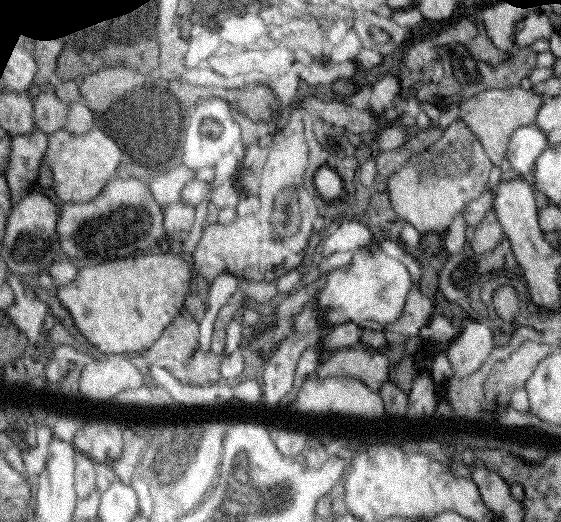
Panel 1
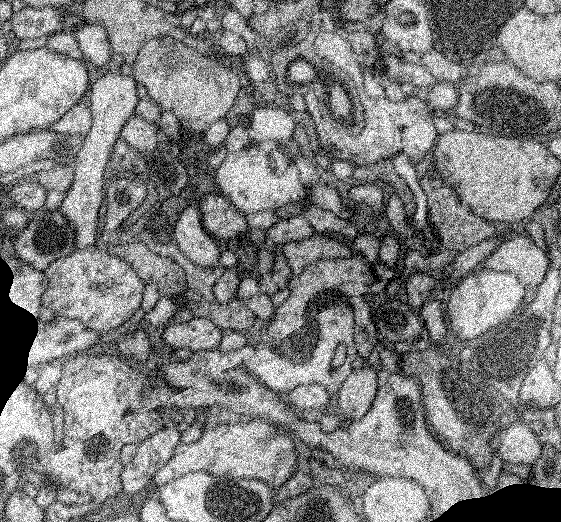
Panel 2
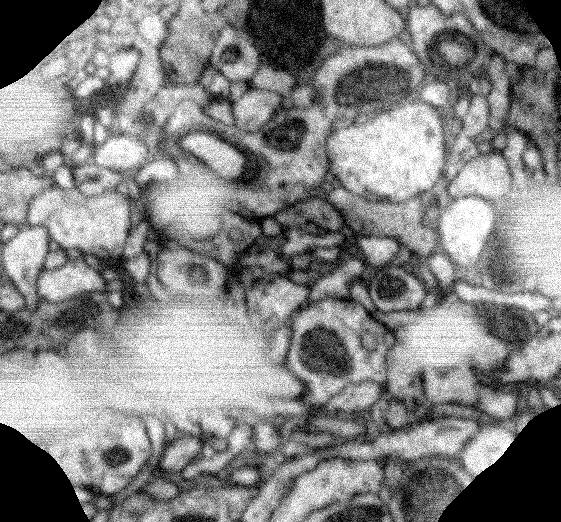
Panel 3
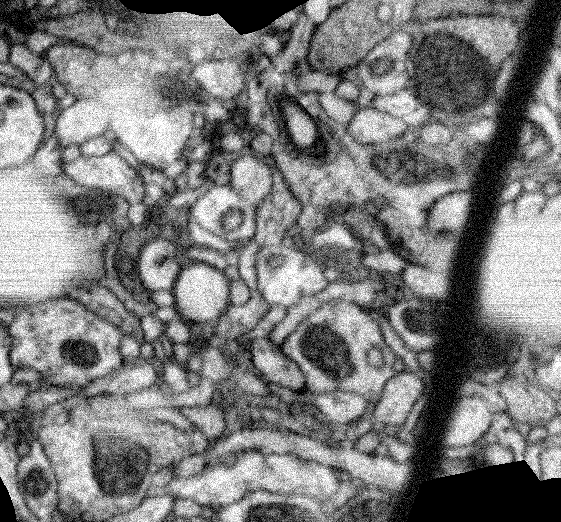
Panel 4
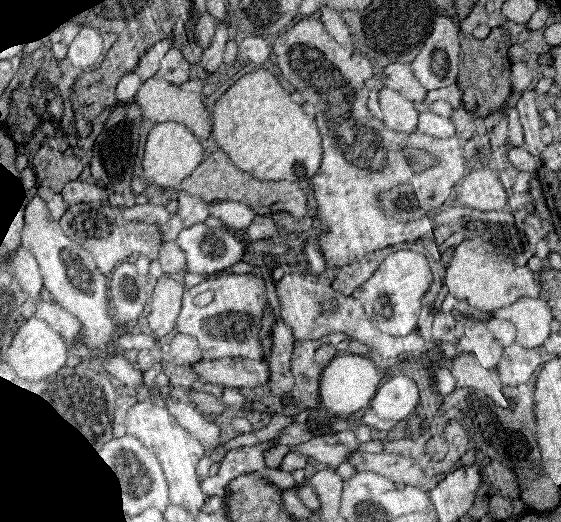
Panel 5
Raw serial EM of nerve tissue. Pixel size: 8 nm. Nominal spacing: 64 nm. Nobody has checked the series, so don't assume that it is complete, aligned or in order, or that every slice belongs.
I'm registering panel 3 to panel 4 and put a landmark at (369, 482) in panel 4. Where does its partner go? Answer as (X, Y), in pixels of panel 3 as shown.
(407, 456)

